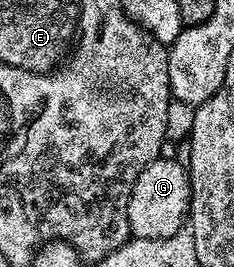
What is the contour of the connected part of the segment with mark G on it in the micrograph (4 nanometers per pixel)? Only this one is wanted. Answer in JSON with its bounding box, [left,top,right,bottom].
[128,157,192,239]

